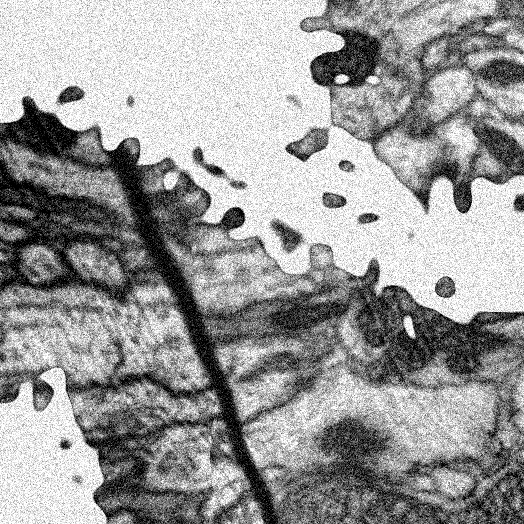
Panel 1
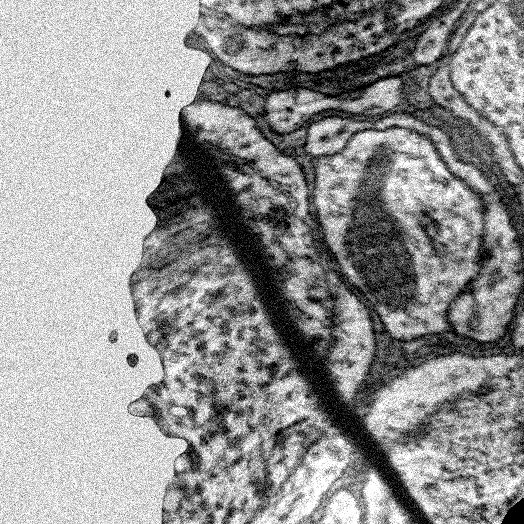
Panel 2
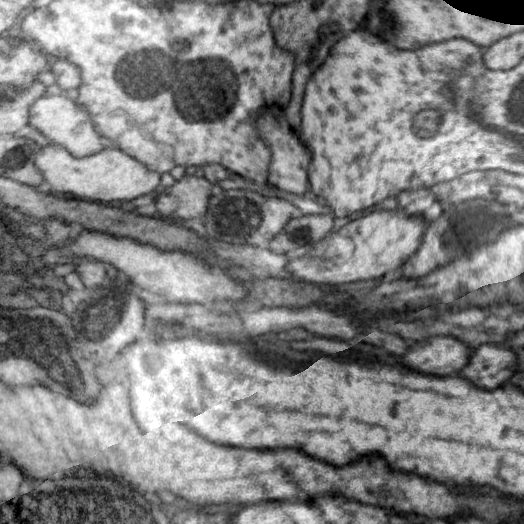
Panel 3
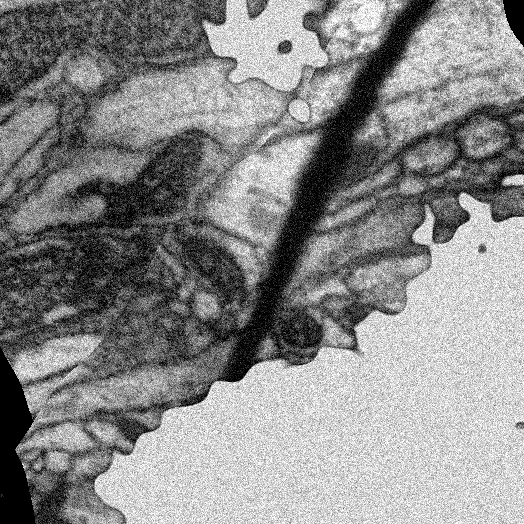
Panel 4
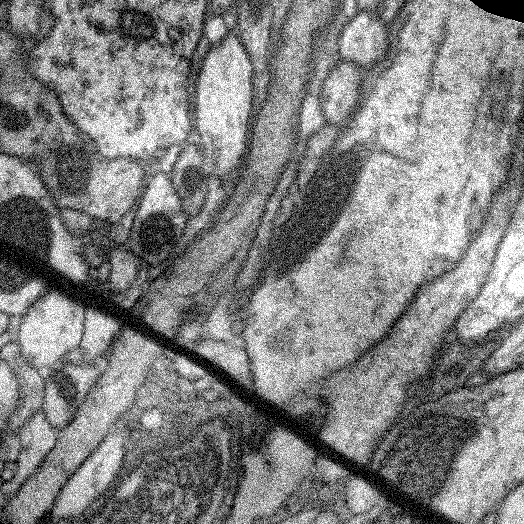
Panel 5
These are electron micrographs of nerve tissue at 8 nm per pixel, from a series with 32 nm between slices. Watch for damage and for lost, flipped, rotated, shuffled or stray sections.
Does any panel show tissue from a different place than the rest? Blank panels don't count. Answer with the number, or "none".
2

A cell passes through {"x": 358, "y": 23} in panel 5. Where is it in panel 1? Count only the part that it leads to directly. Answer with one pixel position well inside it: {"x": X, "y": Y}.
{"x": 38, "y": 264}

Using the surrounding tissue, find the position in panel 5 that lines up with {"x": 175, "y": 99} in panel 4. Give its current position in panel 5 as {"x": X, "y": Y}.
{"x": 345, "y": 443}

